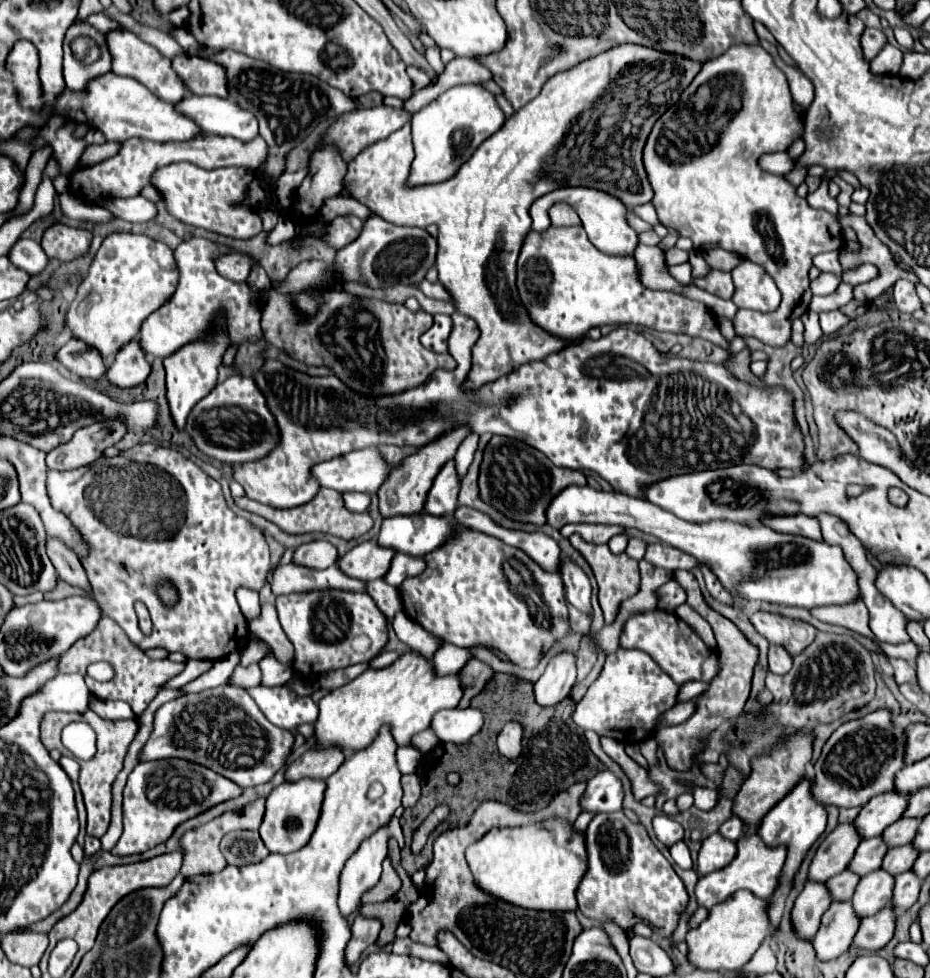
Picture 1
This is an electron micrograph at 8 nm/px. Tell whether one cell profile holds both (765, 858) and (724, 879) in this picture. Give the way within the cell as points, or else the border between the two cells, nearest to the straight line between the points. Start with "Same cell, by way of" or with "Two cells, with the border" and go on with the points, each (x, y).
Same cell, by way of (745, 871)

